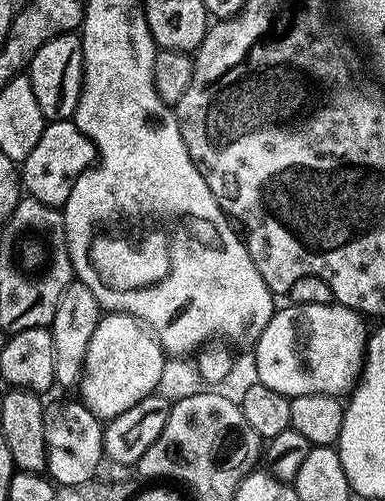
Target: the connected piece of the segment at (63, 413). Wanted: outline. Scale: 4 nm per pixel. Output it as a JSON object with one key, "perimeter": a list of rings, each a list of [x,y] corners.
{"perimeter":[[[79,399],[60,400],[57,404],[49,403],[44,409],[44,425],[46,426],[46,450],[48,451],[47,475],[57,485],[86,484],[100,468],[100,460],[105,459],[104,429],[102,421],[88,409]]]}

